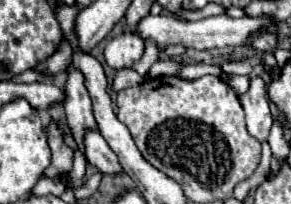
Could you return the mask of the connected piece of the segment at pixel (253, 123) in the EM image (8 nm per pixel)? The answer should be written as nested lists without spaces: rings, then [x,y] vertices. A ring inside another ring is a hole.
[[[253,78],[249,90],[239,100],[241,100],[241,106],[247,114],[249,134],[253,138],[257,138],[259,142],[267,140],[269,130],[271,130],[271,110],[269,110],[265,82],[261,78]]]

